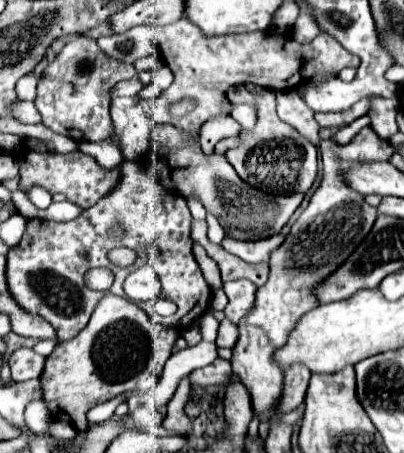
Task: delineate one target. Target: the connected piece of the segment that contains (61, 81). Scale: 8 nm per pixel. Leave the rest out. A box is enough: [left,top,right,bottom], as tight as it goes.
[35,34,137,142]

